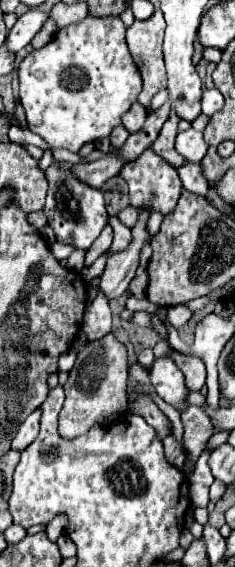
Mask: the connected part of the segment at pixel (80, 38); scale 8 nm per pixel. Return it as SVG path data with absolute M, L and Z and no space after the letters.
M85 17L79 23L63 27L43 47L29 53L19 65L19 101L25 107L27 127L53 149L69 149L77 153L85 143L109 137L113 127L121 125L121 117L137 101L143 79L133 63L127 43L125 25L119 17Z

